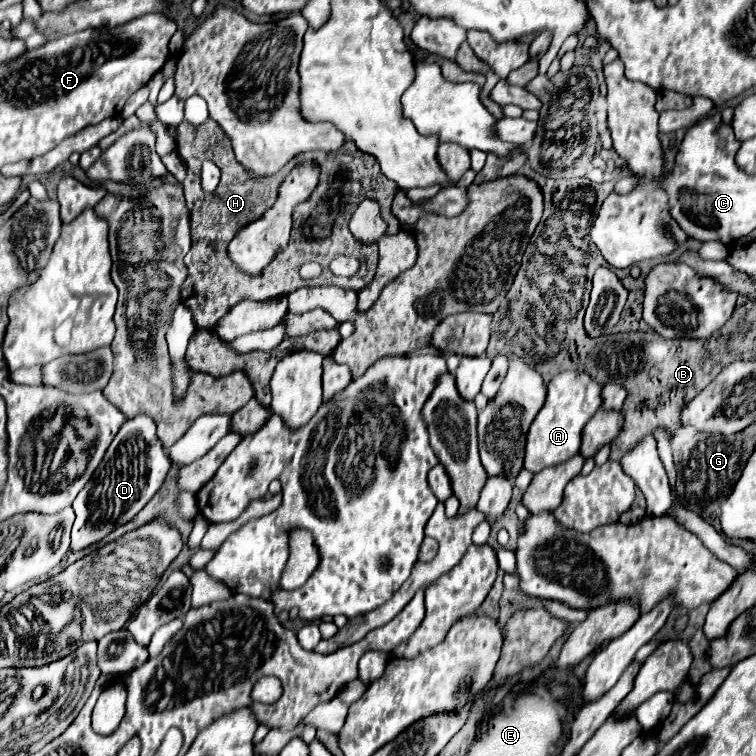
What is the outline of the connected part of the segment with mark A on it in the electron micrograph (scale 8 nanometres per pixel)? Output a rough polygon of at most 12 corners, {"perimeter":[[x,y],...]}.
{"perimeter":[[558,373],[526,439],[538,473],[580,451],[602,405],[588,373]]}

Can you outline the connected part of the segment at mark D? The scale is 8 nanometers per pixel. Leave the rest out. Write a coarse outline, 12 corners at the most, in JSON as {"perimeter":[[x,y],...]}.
{"perimeter":[[144,413],[126,419],[74,499],[72,551],[130,521],[172,461]]}

